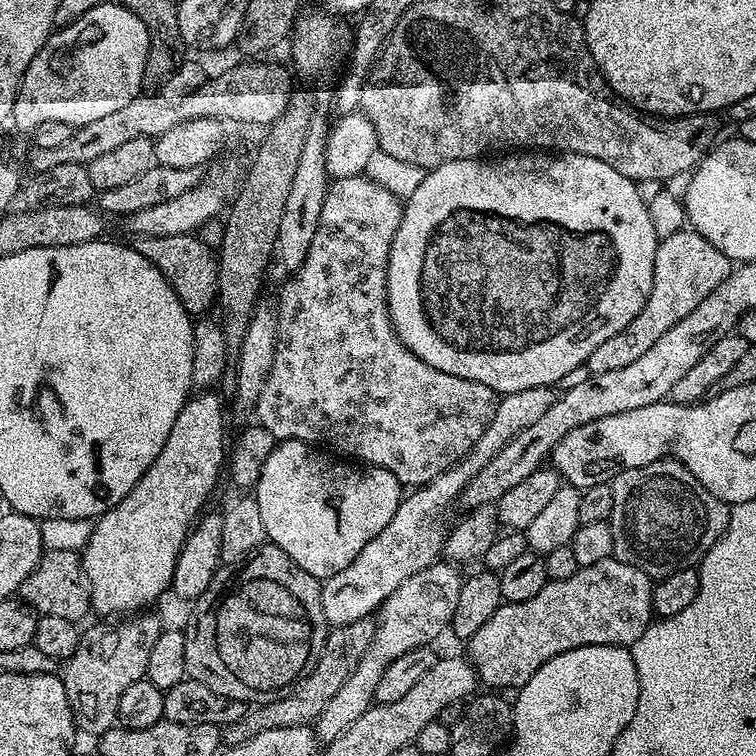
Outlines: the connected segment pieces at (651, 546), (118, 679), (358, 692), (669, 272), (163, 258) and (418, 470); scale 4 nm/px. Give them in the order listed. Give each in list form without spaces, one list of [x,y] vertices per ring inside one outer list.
[[[655,460],[650,462],[650,466],[625,468],[611,481],[611,486],[614,490],[614,510],[610,521],[614,534],[612,556],[630,566],[638,566],[638,570],[647,576],[659,578],[678,570],[696,568],[728,525],[729,505],[707,492],[702,482],[698,482],[698,478],[694,478],[694,474],[690,474],[690,470],[677,460]]]
[[[136,614],[123,622],[96,622],[93,628],[84,628],[78,650],[63,665],[62,679],[66,698],[70,702],[77,729],[92,738],[117,727],[118,698],[133,682],[143,680],[154,642],[158,641],[162,624],[156,616]]]
[[[437,562],[426,566],[426,570],[410,574],[410,578],[406,578],[406,582],[402,582],[402,586],[398,586],[398,590],[394,590],[394,594],[390,594],[390,598],[386,598],[386,602],[380,605],[375,617],[376,629],[368,649],[362,654],[358,666],[354,666],[350,678],[342,682],[338,694],[330,698],[326,710],[322,710],[316,719],[314,731],[317,741],[327,742],[338,738],[338,734],[342,734],[350,722],[366,714],[376,699],[382,670],[386,670],[394,658],[406,654],[406,650],[431,645],[431,640],[438,639],[446,632],[454,618],[454,609],[458,607],[458,590],[462,590],[464,585],[464,576],[456,568],[459,567],[452,562]]]
[[[684,226],[681,232],[672,232],[668,237],[661,239],[656,245],[654,254],[654,282],[650,290],[650,298],[646,298],[646,306],[638,310],[638,314],[627,326],[622,326],[614,338],[606,338],[590,354],[586,365],[592,376],[606,374],[610,370],[618,370],[622,366],[630,366],[630,362],[642,358],[670,326],[682,322],[690,310],[698,310],[698,306],[726,278],[732,273],[734,261],[726,258],[718,246],[706,242],[702,234],[692,231],[691,227]]]
[[[169,234],[166,238],[154,238],[153,236],[136,236],[131,241],[130,247],[146,262],[150,262],[170,282],[174,294],[178,294],[178,302],[182,302],[188,315],[200,318],[205,315],[208,307],[217,303],[218,297],[218,259],[217,253],[203,239],[196,234]]]
[[[367,175],[346,177],[341,180],[333,179],[329,183],[326,202],[322,202],[322,218],[318,218],[318,234],[314,234],[312,241],[314,248],[310,248],[307,254],[308,280],[310,280],[310,286],[314,288],[316,298],[314,302],[312,298],[308,298],[308,314],[300,314],[298,318],[300,344],[294,346],[294,350],[286,350],[286,354],[282,354],[282,362],[278,362],[278,366],[271,367],[271,372],[259,394],[258,406],[254,414],[257,423],[274,434],[277,441],[306,441],[314,446],[327,446],[339,451],[340,436],[344,436],[343,455],[345,457],[355,458],[365,465],[386,470],[394,474],[394,478],[398,478],[401,485],[427,486],[431,480],[438,478],[438,474],[442,474],[450,466],[457,464],[476,445],[478,438],[482,438],[486,426],[490,426],[490,418],[494,418],[498,393],[490,390],[490,386],[482,386],[478,382],[458,378],[454,374],[442,374],[442,370],[434,370],[434,366],[426,366],[426,362],[419,360],[398,338],[388,313],[386,274],[388,273],[390,246],[394,242],[394,234],[400,225],[401,211],[401,197],[390,194],[385,188],[379,188],[373,180],[368,179]]]

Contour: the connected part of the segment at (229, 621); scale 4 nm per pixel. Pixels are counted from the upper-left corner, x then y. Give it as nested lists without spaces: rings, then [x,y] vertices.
[[[271,542],[261,544],[258,551],[249,556],[243,563],[221,566],[214,574],[210,586],[206,586],[203,594],[195,600],[193,608],[196,609],[192,612],[192,621],[189,622],[188,628],[186,627],[184,632],[187,679],[202,682],[202,686],[210,686],[210,690],[214,690],[214,694],[222,694],[226,698],[242,700],[248,706],[277,700],[285,692],[289,692],[305,672],[315,668],[316,660],[324,649],[326,621],[322,614],[322,602],[320,601],[321,587],[321,581],[316,580],[310,574],[306,574],[306,570],[299,568],[278,545]]]

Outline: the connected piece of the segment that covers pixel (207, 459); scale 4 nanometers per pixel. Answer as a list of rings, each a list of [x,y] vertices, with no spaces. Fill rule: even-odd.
[[[200,390],[195,393],[185,404],[178,414],[178,418],[174,418],[174,427],[170,429],[170,435],[166,437],[166,446],[162,446],[162,454],[158,454],[158,458],[154,458],[154,462],[150,466],[150,470],[146,470],[146,474],[142,474],[142,478],[138,478],[138,482],[134,486],[134,490],[130,490],[130,494],[126,494],[126,498],[122,498],[122,502],[118,502],[118,506],[114,506],[109,512],[105,512],[92,525],[92,533],[86,542],[86,546],[82,550],[80,564],[84,568],[84,578],[88,586],[88,599],[90,608],[93,613],[97,612],[100,618],[124,618],[129,614],[139,613],[147,604],[152,604],[159,598],[163,592],[167,593],[172,586],[172,575],[174,574],[174,566],[178,562],[178,554],[180,547],[184,545],[184,540],[194,527],[194,521],[205,511],[204,503],[208,500],[208,495],[216,488],[220,476],[222,480],[222,469],[226,464],[226,440],[224,444],[224,416],[226,420],[226,404],[216,397],[217,393],[212,390]]]

